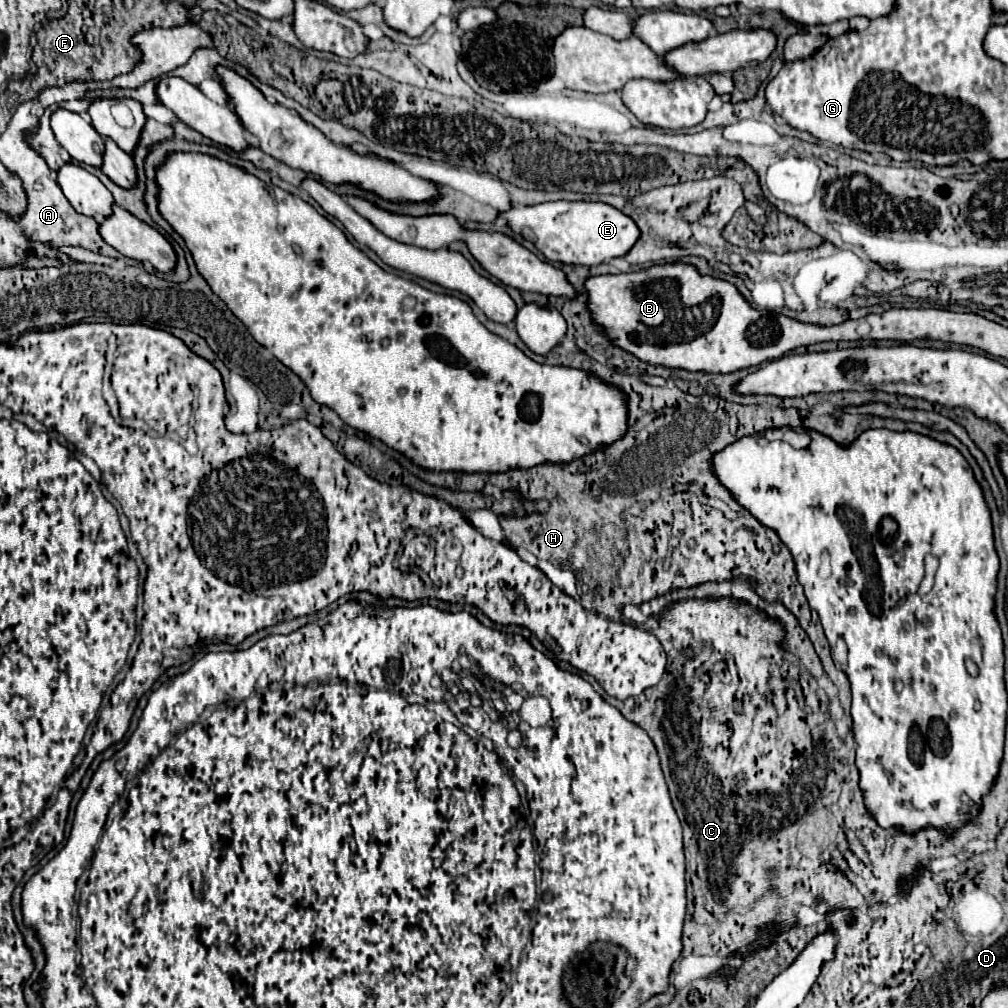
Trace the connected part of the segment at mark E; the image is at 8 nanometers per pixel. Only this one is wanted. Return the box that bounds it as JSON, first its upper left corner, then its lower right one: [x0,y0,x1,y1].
[500,202,640,266]

